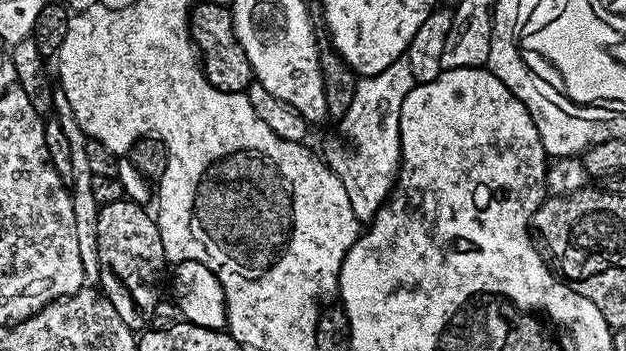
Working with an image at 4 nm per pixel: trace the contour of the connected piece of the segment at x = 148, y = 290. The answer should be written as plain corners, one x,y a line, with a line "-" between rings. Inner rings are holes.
123,199
116,203
108,203
98,210
96,219
96,243
98,244
98,279
102,296
116,307
116,315
124,319
130,329
142,331
150,324
152,311
156,311
156,303
160,299
158,288
162,285
162,272
168,269
164,243
160,239
157,220
150,217
134,201

